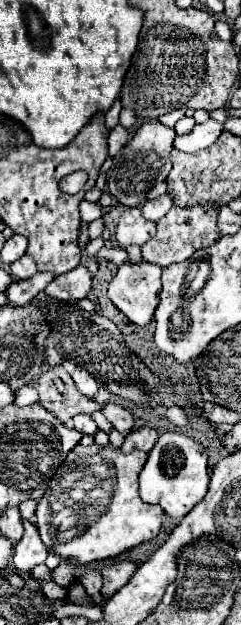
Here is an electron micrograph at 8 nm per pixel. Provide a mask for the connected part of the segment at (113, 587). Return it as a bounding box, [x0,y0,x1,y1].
[102,560,136,596]

